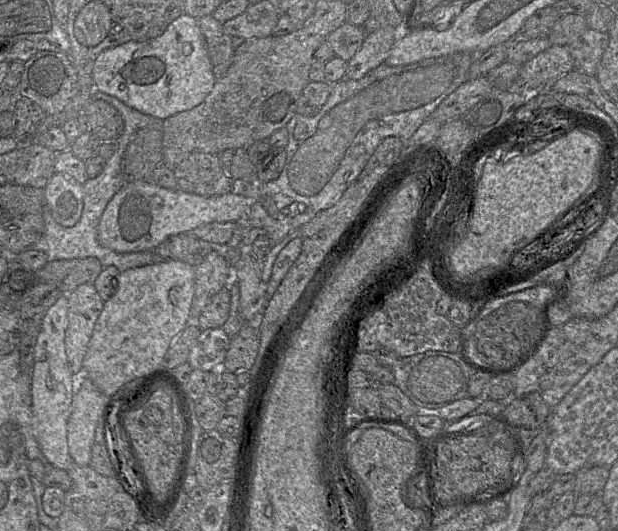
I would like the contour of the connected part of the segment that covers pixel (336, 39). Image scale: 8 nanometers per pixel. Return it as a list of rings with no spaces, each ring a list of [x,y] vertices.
[[[344,22],[325,39],[333,49],[335,56],[348,62],[361,47],[366,33],[363,26]]]

